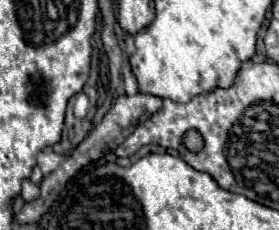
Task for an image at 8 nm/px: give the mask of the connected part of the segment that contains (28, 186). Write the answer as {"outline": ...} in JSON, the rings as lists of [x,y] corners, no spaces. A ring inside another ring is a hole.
{"outline":[[[23,181],[21,197],[23,197],[23,201],[25,201],[25,203],[29,203],[29,201],[35,201],[35,199],[39,199],[39,187],[37,187],[37,185],[33,185],[31,181]]]}

